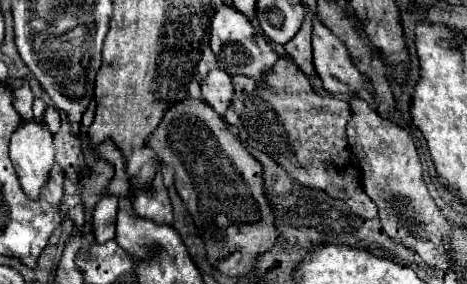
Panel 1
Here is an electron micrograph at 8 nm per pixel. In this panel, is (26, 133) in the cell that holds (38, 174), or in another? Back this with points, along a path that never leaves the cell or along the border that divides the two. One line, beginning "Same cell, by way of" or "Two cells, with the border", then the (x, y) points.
Same cell, by way of (30, 154)

